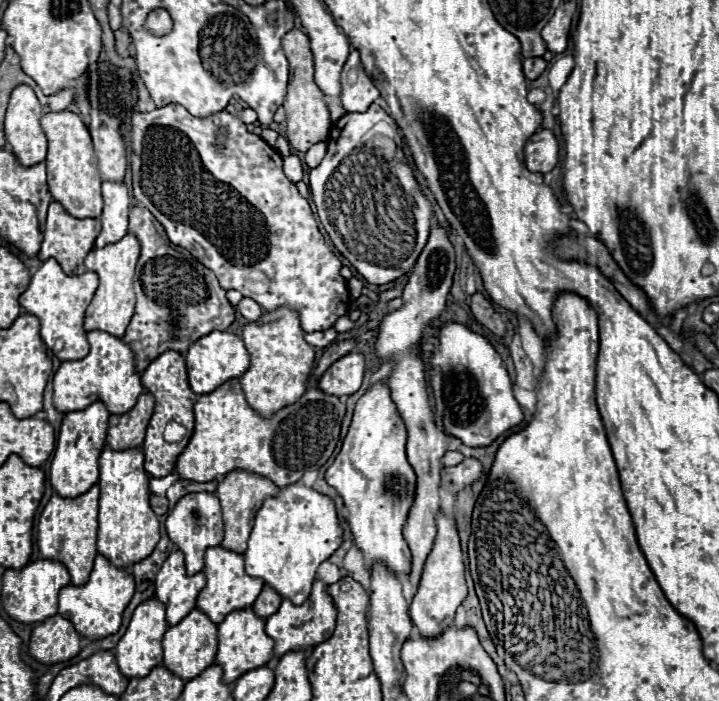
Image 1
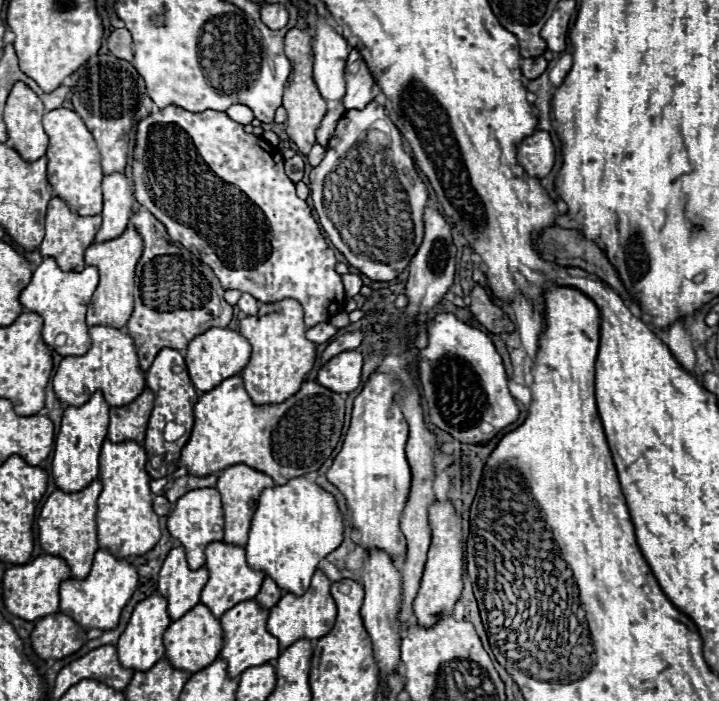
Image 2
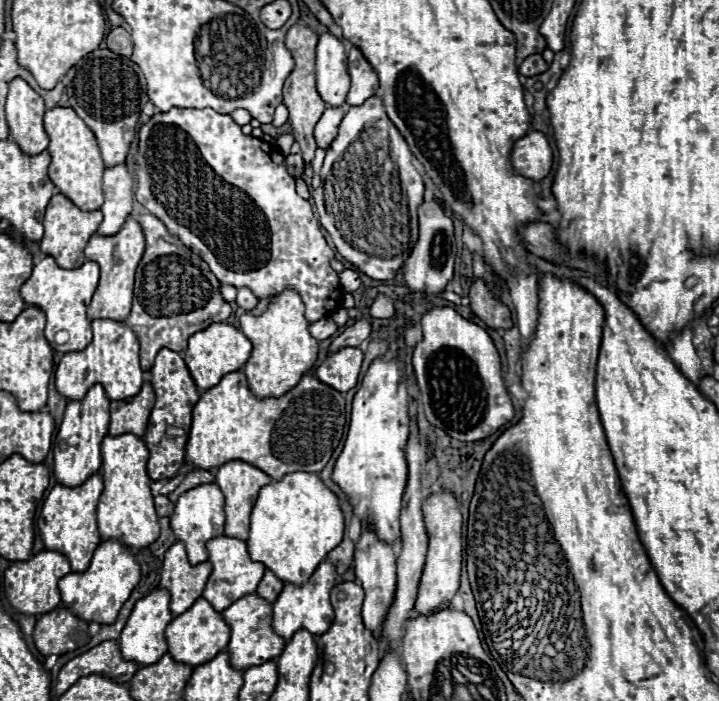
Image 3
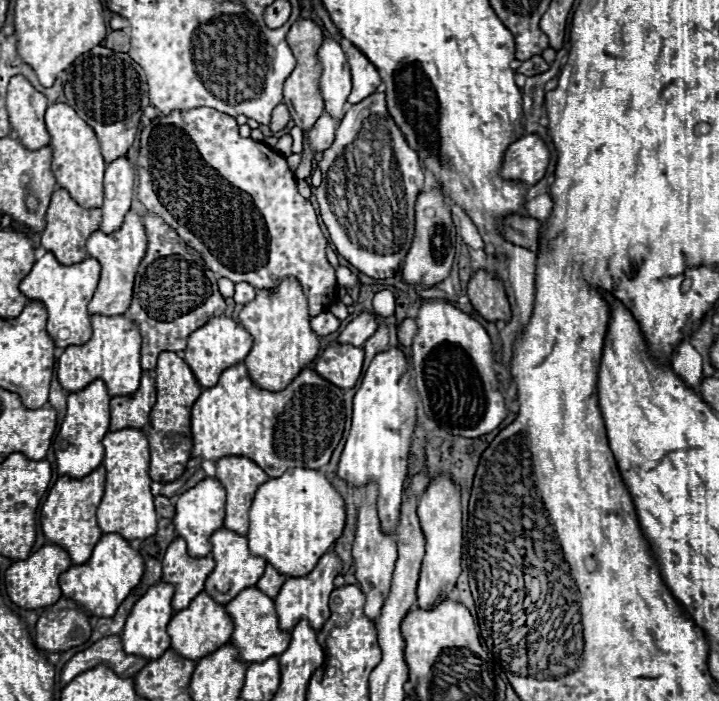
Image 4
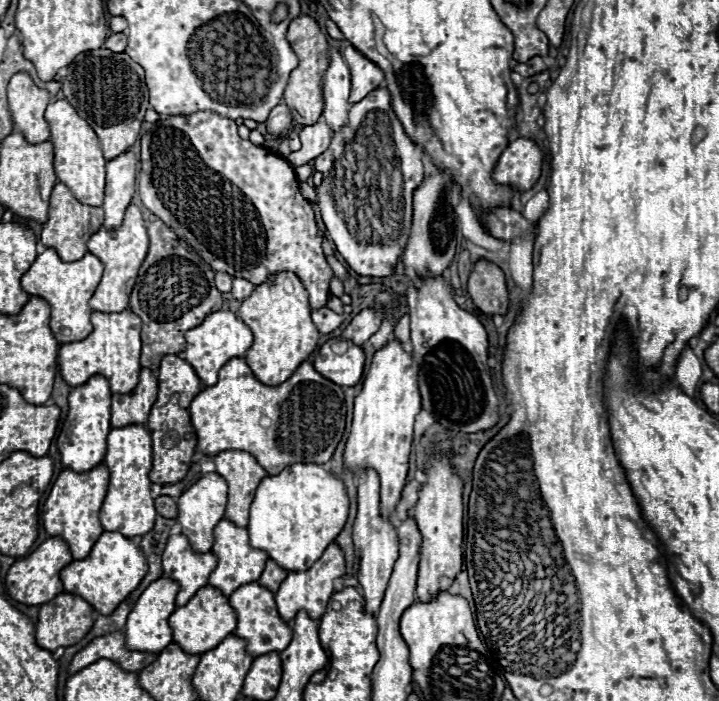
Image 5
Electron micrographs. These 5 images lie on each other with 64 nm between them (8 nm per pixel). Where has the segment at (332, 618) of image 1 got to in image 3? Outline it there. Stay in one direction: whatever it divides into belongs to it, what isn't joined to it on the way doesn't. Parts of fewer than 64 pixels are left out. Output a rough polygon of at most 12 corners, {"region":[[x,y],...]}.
{"region":[[322,560],[302,586],[274,602],[274,630],[324,634],[332,622],[336,566]]}

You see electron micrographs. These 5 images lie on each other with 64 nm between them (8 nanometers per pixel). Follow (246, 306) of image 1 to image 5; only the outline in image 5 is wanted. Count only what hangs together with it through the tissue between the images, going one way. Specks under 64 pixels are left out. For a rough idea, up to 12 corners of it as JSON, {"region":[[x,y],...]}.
{"region":[[232,278],[232,296],[248,298],[254,284],[244,278]]}

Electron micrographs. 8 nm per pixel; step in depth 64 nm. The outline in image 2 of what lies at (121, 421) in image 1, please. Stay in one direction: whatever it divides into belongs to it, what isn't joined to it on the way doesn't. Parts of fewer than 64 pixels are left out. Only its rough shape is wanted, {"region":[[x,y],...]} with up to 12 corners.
{"region":[[154,394],[110,408],[108,440],[142,442]]}

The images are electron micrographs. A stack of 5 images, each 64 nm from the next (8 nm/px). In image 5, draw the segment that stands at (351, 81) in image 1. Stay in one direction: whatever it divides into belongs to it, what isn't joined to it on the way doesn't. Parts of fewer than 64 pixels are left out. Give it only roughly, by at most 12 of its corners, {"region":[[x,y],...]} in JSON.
{"region":[[356,48],[344,50],[352,74],[350,102],[360,102],[384,72]]}

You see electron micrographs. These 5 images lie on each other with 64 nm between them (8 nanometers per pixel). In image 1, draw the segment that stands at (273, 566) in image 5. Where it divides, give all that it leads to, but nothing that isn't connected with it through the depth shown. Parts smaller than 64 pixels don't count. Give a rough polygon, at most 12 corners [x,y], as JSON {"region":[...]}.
{"region":[[264,584],[254,602],[254,612],[262,618],[278,610],[282,602],[272,586]]}

